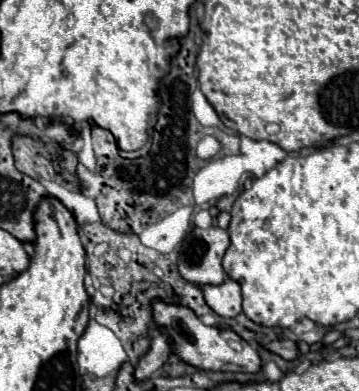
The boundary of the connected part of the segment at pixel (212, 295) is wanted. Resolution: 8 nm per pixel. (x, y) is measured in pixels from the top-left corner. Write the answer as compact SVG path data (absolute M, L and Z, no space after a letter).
M226 278L222 284L206 284L202 286L206 304L222 318L234 318L242 312L242 298L240 298L240 284L232 278Z

